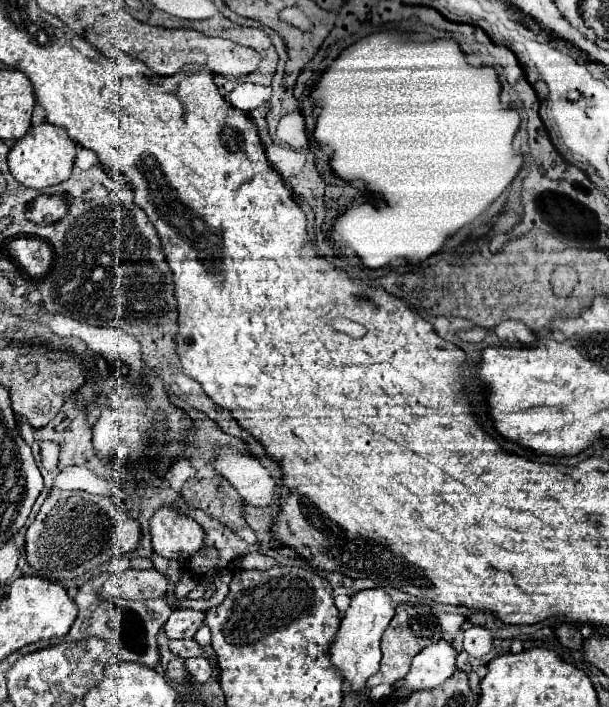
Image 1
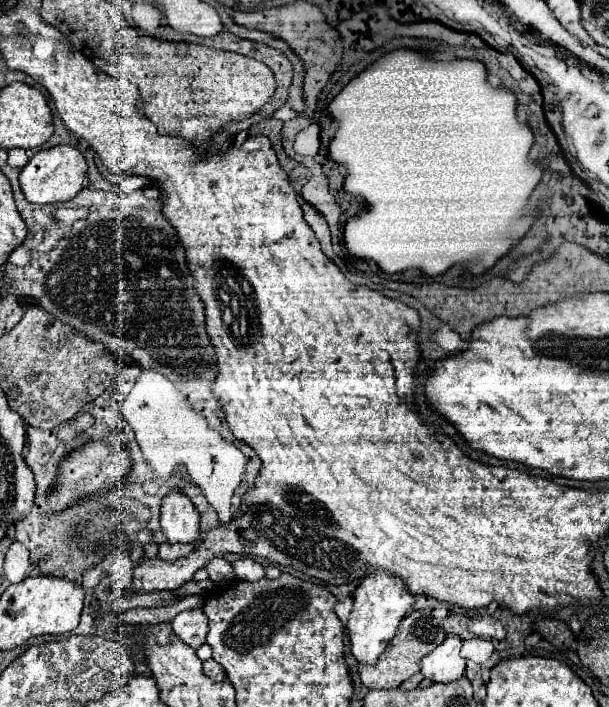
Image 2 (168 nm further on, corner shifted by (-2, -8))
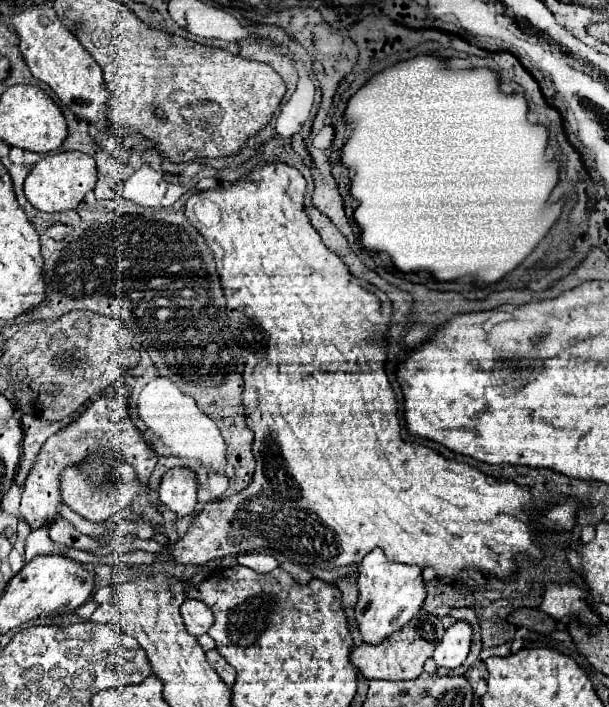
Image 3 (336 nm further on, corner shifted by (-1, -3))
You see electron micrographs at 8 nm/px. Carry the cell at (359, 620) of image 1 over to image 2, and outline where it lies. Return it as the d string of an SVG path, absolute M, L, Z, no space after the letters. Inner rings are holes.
M376 569L354 591L354 609L348 615L346 631L350 637L352 655L360 665L374 665L380 653L386 649L386 645L396 635L398 623L408 611L412 611L414 597L408 593L406 585L392 573L386 573L382 569Z

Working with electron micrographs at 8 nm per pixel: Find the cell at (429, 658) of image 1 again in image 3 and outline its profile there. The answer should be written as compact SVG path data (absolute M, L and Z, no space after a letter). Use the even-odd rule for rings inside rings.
M457 620L445 630L441 644L435 648L433 658L443 668L457 668L465 662L473 642L473 626L465 620Z

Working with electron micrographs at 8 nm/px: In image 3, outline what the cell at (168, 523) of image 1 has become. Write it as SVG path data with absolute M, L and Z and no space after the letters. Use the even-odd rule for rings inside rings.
M171 468L163 474L159 496L161 502L177 516L187 516L197 504L197 474L189 468Z

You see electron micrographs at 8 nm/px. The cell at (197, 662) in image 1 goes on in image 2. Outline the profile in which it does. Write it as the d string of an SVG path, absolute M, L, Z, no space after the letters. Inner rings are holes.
M214 659L204 661L204 675L206 675L206 677L210 677L212 681L224 681L224 679L226 679L224 669L222 669Z

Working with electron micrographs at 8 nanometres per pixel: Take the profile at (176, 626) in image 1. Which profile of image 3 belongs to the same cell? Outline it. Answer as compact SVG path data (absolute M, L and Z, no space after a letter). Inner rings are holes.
M185 600L181 606L181 616L185 620L187 630L193 636L201 636L205 632L209 632L209 628L213 626L213 612L199 600Z

